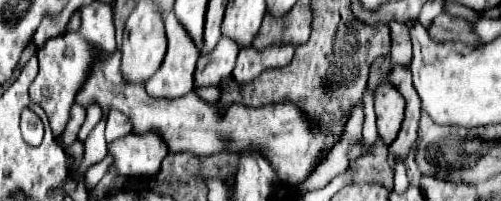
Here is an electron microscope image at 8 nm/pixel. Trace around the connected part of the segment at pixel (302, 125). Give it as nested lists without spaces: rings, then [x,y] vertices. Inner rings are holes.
[[[102,51],[94,53],[94,67],[90,69],[90,75],[86,77],[86,83],[82,85],[82,91],[76,95],[76,103],[88,107],[92,103],[98,103],[100,107],[118,109],[126,113],[132,119],[134,133],[144,131],[158,131],[166,137],[166,143],[172,153],[178,151],[190,151],[198,157],[214,155],[220,151],[230,153],[242,153],[246,149],[262,151],[270,165],[274,167],[276,175],[288,185],[302,183],[316,167],[316,161],[320,161],[320,155],[324,151],[330,151],[344,135],[344,125],[348,121],[348,115],[342,117],[340,123],[330,125],[314,125],[296,103],[278,103],[258,107],[244,107],[244,105],[230,105],[226,115],[222,117],[218,113],[218,107],[214,103],[206,103],[198,99],[194,91],[190,91],[184,97],[178,99],[154,99],[146,93],[142,83],[126,83],[122,79],[120,71],[120,55],[102,55]],[[286,135],[294,137],[294,141],[286,141]]]

